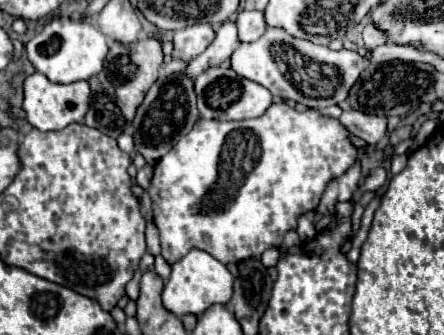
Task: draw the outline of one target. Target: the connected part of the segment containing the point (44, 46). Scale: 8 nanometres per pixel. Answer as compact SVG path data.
M55 17L41 33L37 33L27 45L27 59L31 65L55 83L75 83L89 79L103 69L107 55L107 37L93 25L93 21L73 21L69 17Z

